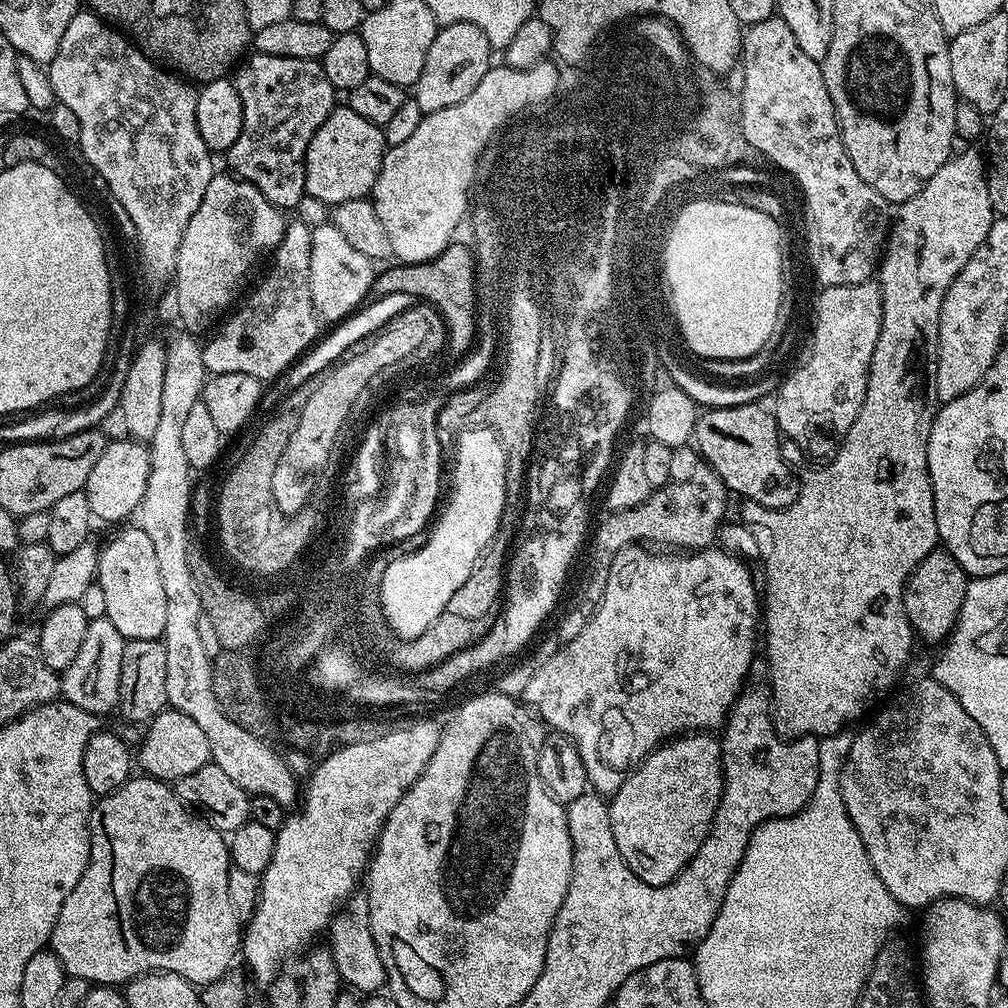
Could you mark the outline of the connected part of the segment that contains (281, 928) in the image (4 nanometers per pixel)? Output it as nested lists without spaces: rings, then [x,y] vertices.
[[[421,724],[419,728],[396,733],[376,743],[362,744],[347,751],[337,748],[315,765],[306,780],[302,803],[276,832],[274,854],[260,876],[260,897],[256,910],[242,932],[242,960],[248,963],[253,981],[256,979],[264,986],[271,986],[285,964],[313,947],[319,941],[316,939],[331,929],[337,912],[348,903],[349,896],[357,891],[356,883],[359,880],[361,883],[362,873],[374,855],[376,842],[380,839],[380,831],[384,828],[390,810],[398,806],[401,798],[412,789],[412,783],[424,773],[424,767],[434,754],[432,747],[435,746],[435,740],[433,727]]]

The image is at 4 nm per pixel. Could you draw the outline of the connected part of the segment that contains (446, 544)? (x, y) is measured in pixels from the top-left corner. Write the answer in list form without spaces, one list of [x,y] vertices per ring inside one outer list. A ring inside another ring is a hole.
[[[468,426],[468,429],[461,434],[460,441],[456,444],[456,469],[452,472],[452,493],[448,496],[448,505],[445,506],[444,513],[442,513],[443,508],[439,513],[439,516],[441,516],[440,521],[436,524],[436,529],[429,534],[428,541],[426,541],[425,544],[417,550],[417,552],[412,552],[409,556],[397,555],[382,578],[380,586],[381,608],[387,619],[390,621],[391,631],[395,634],[397,632],[397,634],[400,635],[399,639],[401,641],[407,642],[412,640],[422,630],[426,630],[429,625],[429,621],[432,620],[432,616],[442,614],[442,608],[448,605],[451,596],[454,594],[454,590],[458,590],[458,586],[462,586],[462,582],[466,582],[466,578],[470,578],[470,574],[476,568],[476,565],[479,564],[484,551],[488,549],[488,545],[491,544],[493,540],[497,539],[499,532],[496,531],[500,528],[500,519],[503,518],[504,508],[506,512],[506,505],[508,503],[508,491],[506,490],[506,450],[502,450],[502,442],[488,428],[483,426]]]

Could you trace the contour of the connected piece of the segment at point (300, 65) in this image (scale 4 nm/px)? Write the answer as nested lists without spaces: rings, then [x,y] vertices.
[[[261,52],[249,55],[235,69],[234,83],[238,90],[238,98],[242,98],[242,132],[238,134],[234,146],[230,146],[226,153],[228,164],[232,167],[229,168],[231,175],[250,182],[275,208],[299,209],[300,200],[306,195],[304,155],[310,146],[310,138],[314,138],[318,126],[322,126],[322,122],[326,122],[333,108],[337,107],[336,88],[330,86],[330,78],[326,78],[323,63],[319,60],[278,58],[274,54]]]

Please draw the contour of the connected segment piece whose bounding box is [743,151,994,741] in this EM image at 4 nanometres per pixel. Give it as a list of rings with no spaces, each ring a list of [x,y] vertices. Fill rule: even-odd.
[[[957,151],[951,160],[946,161],[910,198],[905,204],[899,205],[897,214],[890,224],[888,239],[884,245],[882,259],[878,265],[878,283],[882,294],[882,334],[878,334],[878,346],[874,346],[874,358],[870,360],[868,371],[868,385],[866,398],[862,402],[862,410],[858,410],[858,418],[854,418],[854,426],[844,435],[840,449],[836,455],[827,461],[817,472],[812,472],[804,480],[804,485],[799,485],[796,499],[787,508],[764,508],[760,504],[745,503],[743,523],[765,524],[772,535],[772,553],[768,556],[768,573],[762,576],[762,644],[768,647],[768,676],[772,694],[772,722],[776,726],[776,733],[783,739],[798,740],[801,736],[815,736],[827,738],[835,732],[845,731],[867,708],[877,707],[876,699],[879,696],[887,697],[893,691],[896,679],[904,672],[908,664],[908,655],[912,652],[914,629],[908,621],[904,609],[904,581],[916,569],[918,562],[926,558],[926,554],[937,551],[940,535],[936,525],[936,511],[934,510],[934,494],[928,473],[928,439],[932,418],[938,411],[936,399],[936,375],[940,351],[938,350],[938,322],[942,314],[942,298],[946,290],[958,278],[962,266],[970,262],[970,254],[982,246],[986,234],[990,234],[990,226],[994,213],[990,206],[990,190],[986,175],[986,160],[983,155],[976,152]]]

